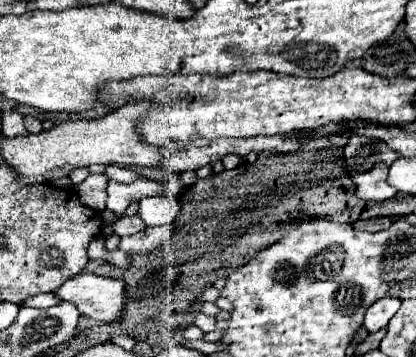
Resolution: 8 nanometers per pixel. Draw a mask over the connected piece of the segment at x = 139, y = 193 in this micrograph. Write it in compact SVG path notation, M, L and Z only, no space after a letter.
M134 180L130 184L120 184L120 182L108 182L108 200L106 200L106 208L116 212L116 214L124 214L124 210L132 204L138 202L146 196L158 196L162 192L160 182L154 180Z

